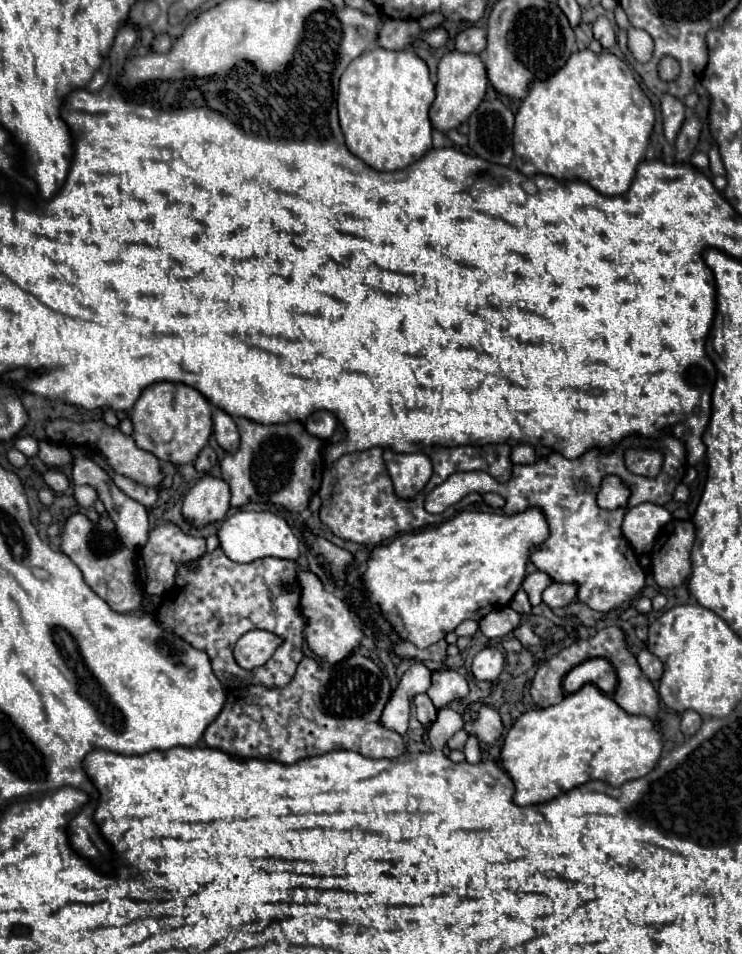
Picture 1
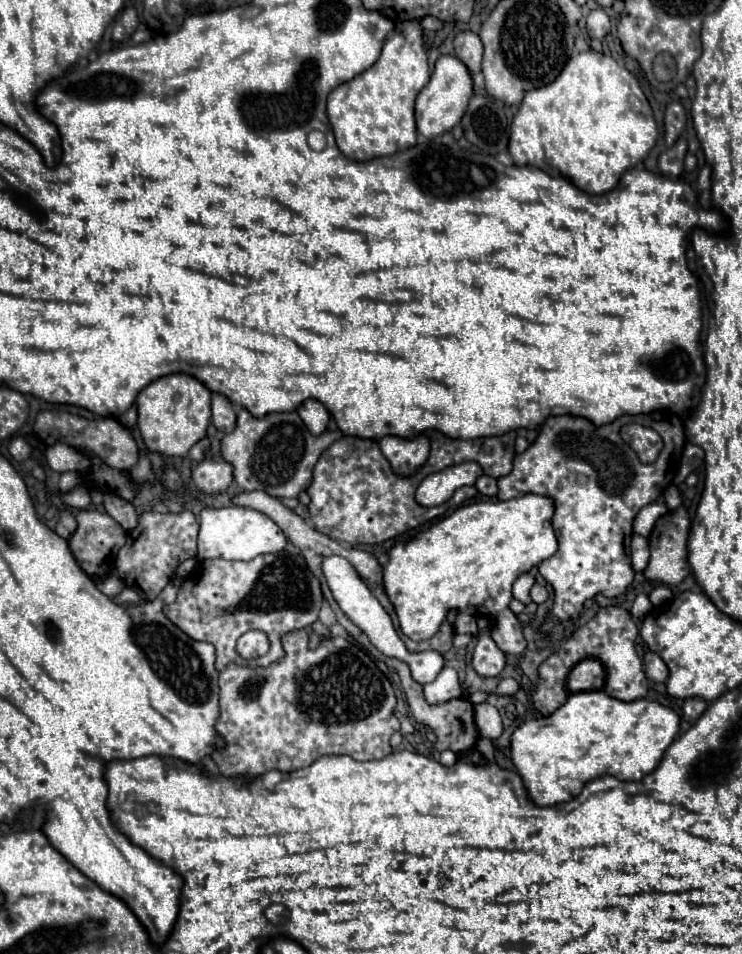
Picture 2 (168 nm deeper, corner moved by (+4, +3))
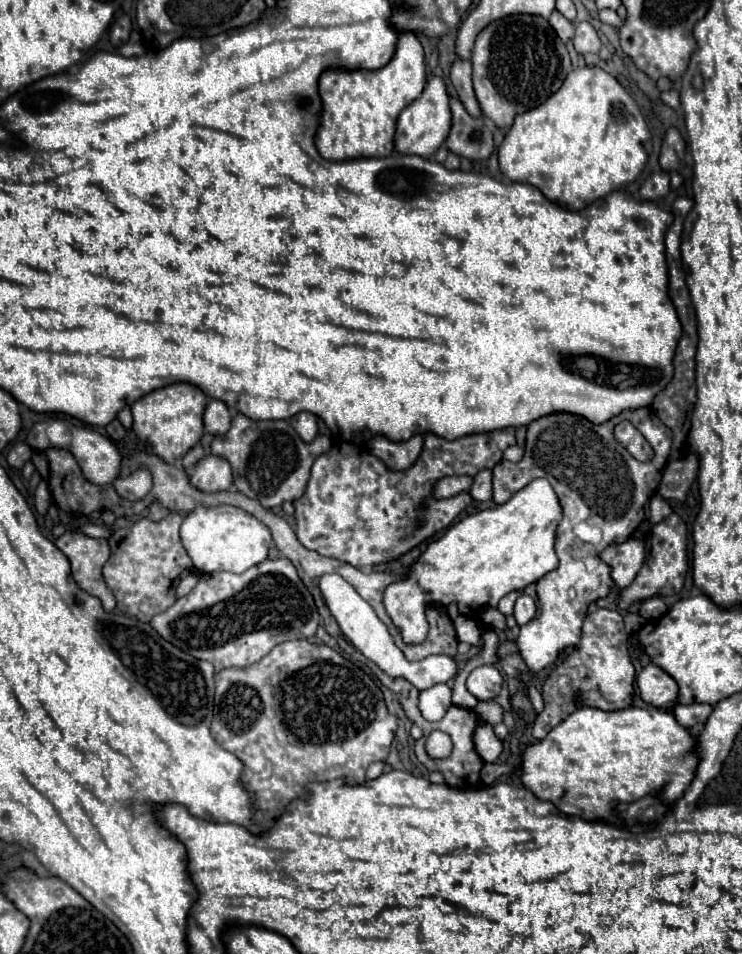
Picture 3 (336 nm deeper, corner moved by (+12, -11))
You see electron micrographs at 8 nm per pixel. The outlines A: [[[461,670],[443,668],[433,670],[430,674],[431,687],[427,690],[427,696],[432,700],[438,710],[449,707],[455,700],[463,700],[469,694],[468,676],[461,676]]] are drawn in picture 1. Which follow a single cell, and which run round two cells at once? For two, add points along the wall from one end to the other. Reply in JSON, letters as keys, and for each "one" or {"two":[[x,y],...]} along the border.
{"A":"one"}

